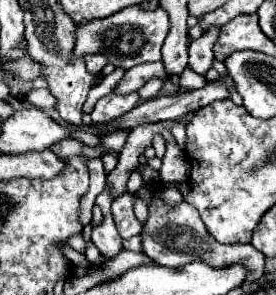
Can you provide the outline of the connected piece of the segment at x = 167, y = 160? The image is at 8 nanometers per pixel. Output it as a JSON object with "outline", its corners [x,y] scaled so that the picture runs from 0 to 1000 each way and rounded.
{"outline":[[[620,437],[612,444],[591,444],[583,458],[605,478],[591,559],[576,573],[583,614],[598,614],[598,620],[663,620],[663,614],[678,614],[678,546],[670,546],[670,525],[656,519],[649,492],[634,485],[634,471],[620,458]]]}

